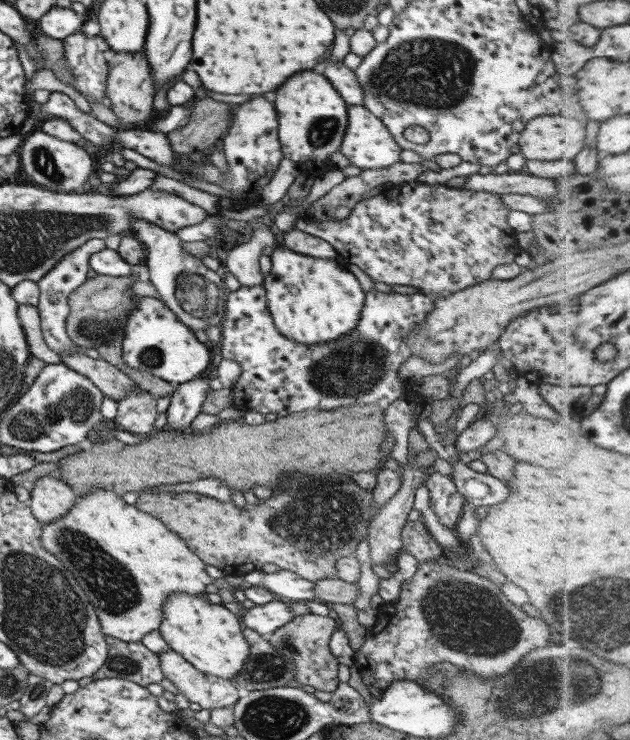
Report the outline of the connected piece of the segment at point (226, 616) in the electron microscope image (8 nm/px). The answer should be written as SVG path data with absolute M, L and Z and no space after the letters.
M173 592L167 596L162 605L162 624L159 631L162 638L174 652L181 654L190 664L198 670L209 675L233 682L233 678L243 669L245 660L250 654L250 649L242 634L242 623L239 616L235 616L224 604L213 604L198 595L189 595L185 592Z

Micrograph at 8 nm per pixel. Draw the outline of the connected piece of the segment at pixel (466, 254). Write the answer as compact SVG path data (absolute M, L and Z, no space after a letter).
M414 182L411 183L398 183L392 185L392 187L382 190L380 195L373 196L371 198L362 199L356 203L356 206L352 209L352 212L342 220L327 220L322 222L308 221L304 218L298 218L294 222L294 229L301 230L302 232L310 233L311 235L323 238L327 240L337 252L338 256L342 258L348 264L356 264L360 270L363 270L372 280L378 282L384 282L394 286L414 286L419 288L421 292L429 297L433 298L446 298L455 292L462 291L470 286L477 285L480 282L484 282L492 278L492 270L496 266L502 266L502 264L512 264L514 258L522 251L516 239L516 233L513 232L512 227L508 224L508 208L501 201L501 197L496 193L474 191L466 189L455 189L454 187L448 187L445 184L440 183L428 184Z

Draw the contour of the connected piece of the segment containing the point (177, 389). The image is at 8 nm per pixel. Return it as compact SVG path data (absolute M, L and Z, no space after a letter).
M206 376L175 386L166 413L169 430L189 430L191 424L199 416L210 390L210 381Z

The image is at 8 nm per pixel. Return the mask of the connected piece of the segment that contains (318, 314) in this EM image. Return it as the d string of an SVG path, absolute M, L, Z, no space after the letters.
M277 247L271 255L271 262L271 270L264 277L263 285L266 289L268 310L280 335L296 341L296 344L312 346L338 340L356 328L365 301L365 292L348 268L340 266L336 259L306 256L286 247Z

